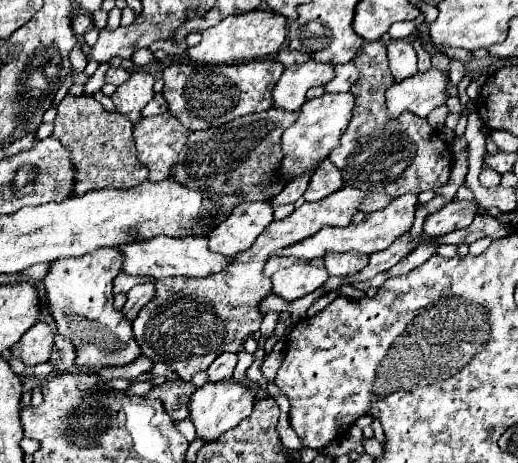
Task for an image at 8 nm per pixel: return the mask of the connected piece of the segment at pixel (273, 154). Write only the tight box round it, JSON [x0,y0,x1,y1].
[170,107,298,201]

